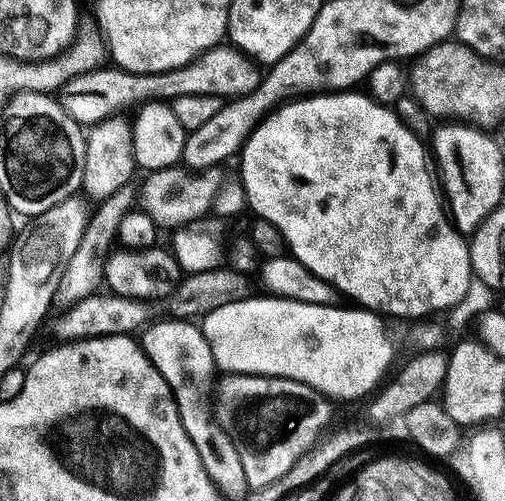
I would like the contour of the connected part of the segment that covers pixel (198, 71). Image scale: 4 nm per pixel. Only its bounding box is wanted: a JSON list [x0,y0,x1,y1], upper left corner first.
[58,42,261,126]

